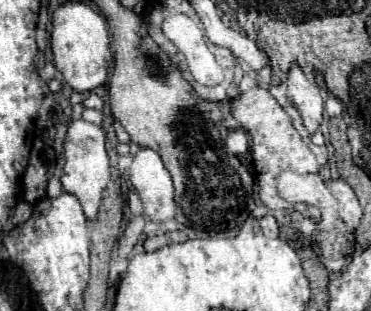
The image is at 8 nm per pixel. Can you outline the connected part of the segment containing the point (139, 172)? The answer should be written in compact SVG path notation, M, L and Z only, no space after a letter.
M138 149L128 169L128 175L130 175L130 183L136 187L140 195L144 215L150 221L162 223L174 217L176 203L174 203L172 177L166 171L156 151Z

